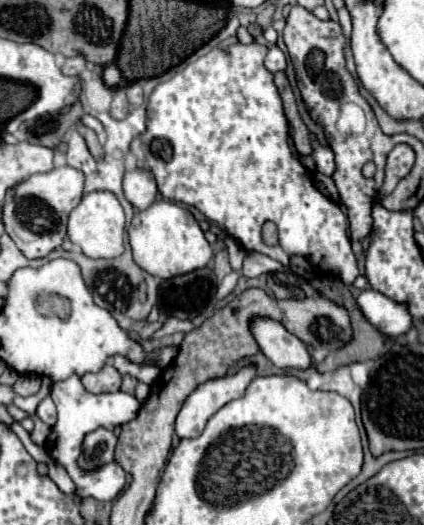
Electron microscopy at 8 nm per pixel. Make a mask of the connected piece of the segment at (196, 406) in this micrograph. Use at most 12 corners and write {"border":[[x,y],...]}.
{"border":[[241,367],[199,385],[183,403],[175,433],[199,437],[207,421],[245,395],[257,375]]}

